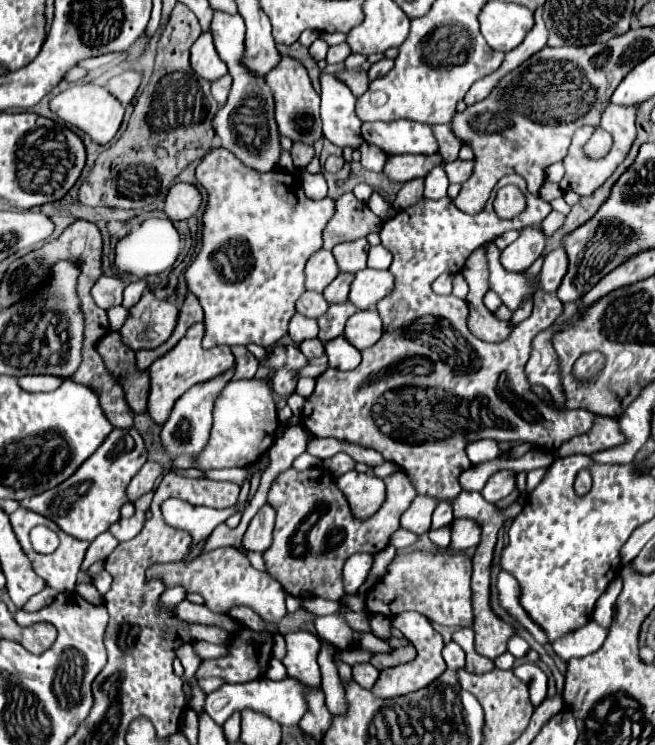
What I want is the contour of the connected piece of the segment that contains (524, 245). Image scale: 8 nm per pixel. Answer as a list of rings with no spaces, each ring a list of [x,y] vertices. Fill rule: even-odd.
[[[524,227],[520,229],[520,237],[502,251],[500,263],[506,271],[522,273],[542,255],[544,243],[546,235],[542,235],[540,227]]]

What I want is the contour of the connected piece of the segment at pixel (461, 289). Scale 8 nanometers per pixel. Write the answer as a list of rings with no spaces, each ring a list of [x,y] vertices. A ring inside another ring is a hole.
[[[462,273],[455,274],[452,282],[452,294],[458,298],[465,300],[468,291],[469,288]]]

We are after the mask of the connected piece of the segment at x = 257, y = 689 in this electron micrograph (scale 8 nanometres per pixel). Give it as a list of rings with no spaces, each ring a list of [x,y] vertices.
[[[260,677],[260,679],[248,681],[248,683],[238,683],[238,685],[226,683],[220,689],[206,695],[204,709],[218,725],[222,725],[234,711],[242,711],[242,709],[254,709],[258,713],[264,713],[280,725],[298,725],[298,721],[302,719],[302,715],[308,709],[302,689],[304,689],[304,685],[294,681],[292,677],[286,677],[282,681],[272,681],[268,677]]]

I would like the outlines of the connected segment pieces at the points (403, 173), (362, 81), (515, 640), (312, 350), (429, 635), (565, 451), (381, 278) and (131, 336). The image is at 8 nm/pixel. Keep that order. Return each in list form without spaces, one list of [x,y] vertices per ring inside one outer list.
[[[438,153],[432,157],[426,157],[426,155],[392,155],[386,159],[382,173],[390,181],[404,183],[404,181],[410,181],[416,177],[426,177],[428,171],[440,163],[442,163],[442,157]]]
[[[344,69],[344,71],[338,73],[338,79],[344,81],[356,97],[360,97],[360,95],[368,89],[368,77],[366,77],[366,73],[360,71],[360,69],[354,69],[354,71],[346,71],[346,69]]]
[[[512,635],[508,639],[508,651],[514,655],[514,657],[524,657],[526,651],[528,651],[528,643],[516,635]]]
[[[306,339],[298,345],[298,349],[308,357],[308,359],[314,359],[314,357],[320,357],[324,353],[324,345],[320,339]]]
[[[404,611],[402,615],[394,615],[392,625],[396,629],[400,629],[404,633],[404,637],[414,645],[416,659],[410,661],[410,663],[402,663],[402,665],[396,665],[396,667],[386,667],[386,669],[380,671],[378,683],[374,683],[374,687],[372,687],[372,695],[382,697],[382,699],[408,695],[408,693],[414,693],[422,687],[428,687],[430,683],[434,683],[434,679],[438,679],[438,675],[442,675],[442,671],[446,671],[446,663],[442,659],[442,645],[444,645],[442,635],[438,635],[434,631],[430,621],[422,613]]]
[[[596,417],[592,429],[584,435],[578,435],[570,441],[566,441],[560,449],[558,455],[572,455],[572,453],[586,453],[592,455],[602,449],[610,449],[620,445],[624,435],[618,429],[618,421],[612,417]]]
[[[362,269],[354,275],[354,281],[350,283],[350,303],[354,303],[356,309],[374,309],[376,303],[386,297],[394,287],[394,277],[390,271],[378,271],[378,269]]]
[[[144,291],[142,299],[130,309],[130,315],[118,333],[132,351],[156,349],[170,337],[176,317],[176,305],[156,299],[152,291]]]

